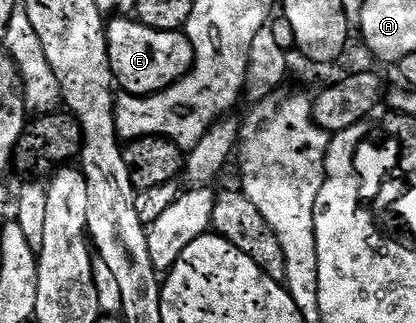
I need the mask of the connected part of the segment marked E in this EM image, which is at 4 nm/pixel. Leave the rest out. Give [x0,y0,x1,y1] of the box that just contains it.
[107,16,196,96]

